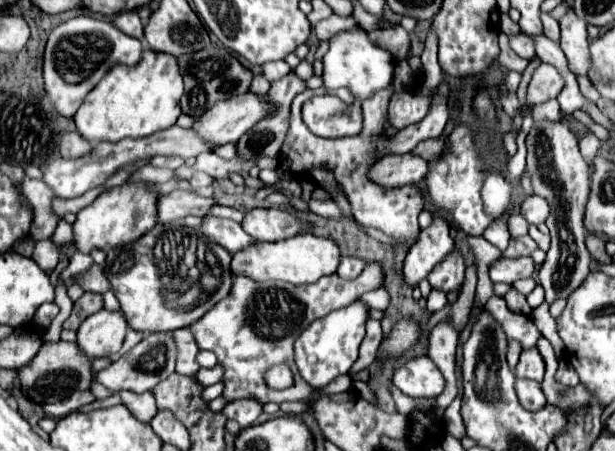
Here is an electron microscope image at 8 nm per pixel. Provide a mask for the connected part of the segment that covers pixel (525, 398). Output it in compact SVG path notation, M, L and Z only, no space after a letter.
M516 379L516 395L520 399L520 405L530 409L530 411L538 411L546 405L546 397L542 391L542 385L530 379Z

